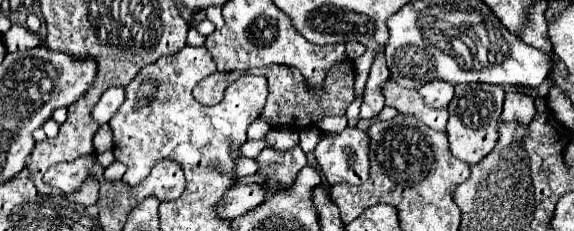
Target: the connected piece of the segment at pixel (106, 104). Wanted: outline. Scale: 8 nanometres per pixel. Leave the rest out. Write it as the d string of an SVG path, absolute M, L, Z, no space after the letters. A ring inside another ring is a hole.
M110 87L102 93L100 101L94 105L92 109L92 117L96 123L108 123L110 117L118 111L118 107L124 101L124 89L122 87Z

